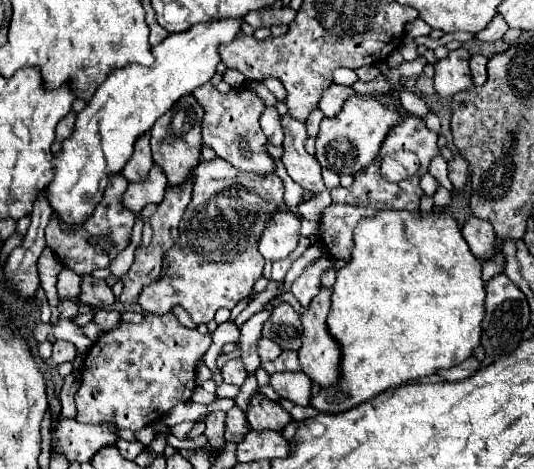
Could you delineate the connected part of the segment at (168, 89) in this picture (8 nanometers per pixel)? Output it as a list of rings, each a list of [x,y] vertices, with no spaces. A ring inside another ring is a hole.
[[[241,17],[195,23],[187,31],[171,33],[155,45],[151,49],[155,55],[151,67],[131,63],[107,75],[87,107],[77,115],[75,131],[63,143],[63,151],[55,155],[55,179],[49,183],[47,193],[53,211],[67,225],[79,225],[93,213],[103,197],[107,175],[123,169],[137,137],[151,131],[153,123],[169,111],[179,97],[209,83],[221,63],[219,45],[231,43],[241,33],[241,23]]]

